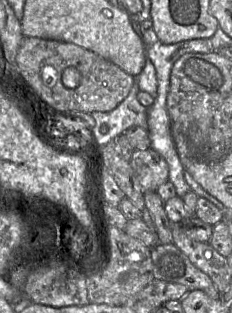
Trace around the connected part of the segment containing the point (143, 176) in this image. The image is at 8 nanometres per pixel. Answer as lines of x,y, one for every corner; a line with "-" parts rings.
152,147
146,150
134,150
130,165
145,192
156,192
160,185
169,180
167,162

